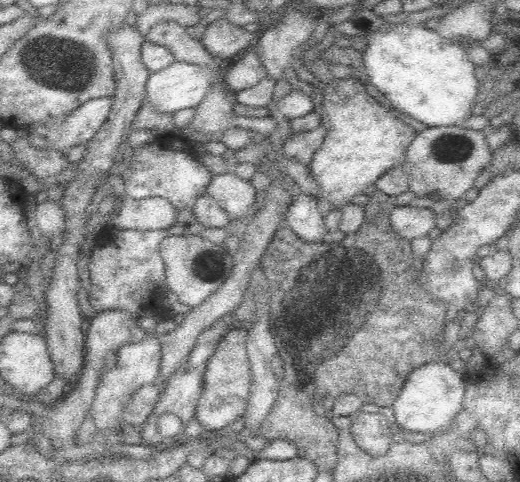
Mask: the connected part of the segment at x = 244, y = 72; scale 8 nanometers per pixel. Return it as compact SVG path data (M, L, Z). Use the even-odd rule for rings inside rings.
M248 49L239 61L235 61L224 70L225 85L235 94L255 86L262 78L265 78L265 67L261 65L261 59L254 50Z

